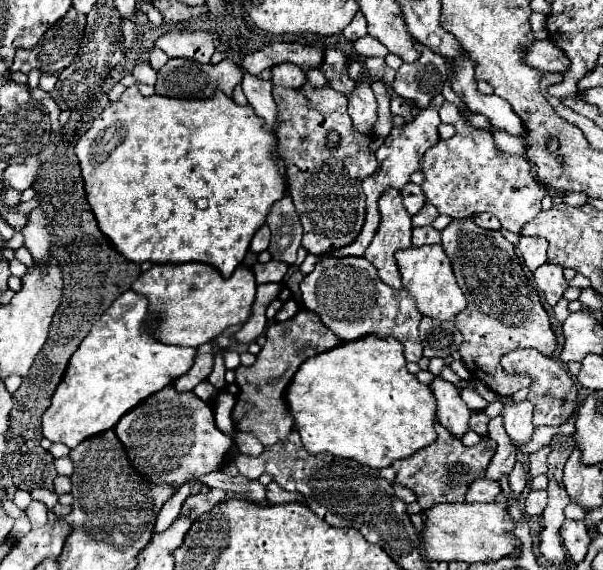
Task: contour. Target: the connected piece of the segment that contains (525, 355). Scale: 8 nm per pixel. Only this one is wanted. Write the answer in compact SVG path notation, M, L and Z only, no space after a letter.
M516 349L502 357L502 367L508 373L526 373L532 377L528 399L534 405L534 425L562 425L566 423L572 413L576 411L578 403L578 389L572 383L572 377L564 371L562 363L558 363L554 357L544 357L536 349Z

